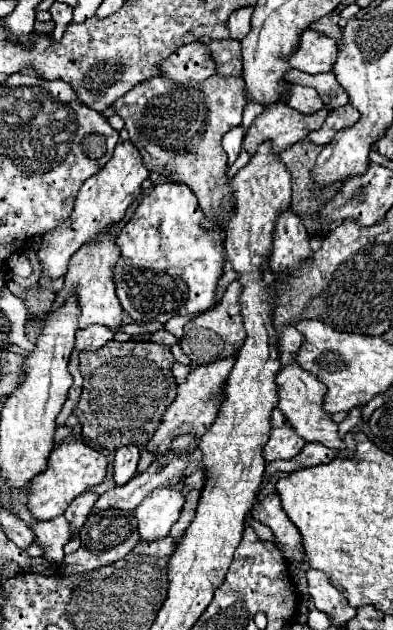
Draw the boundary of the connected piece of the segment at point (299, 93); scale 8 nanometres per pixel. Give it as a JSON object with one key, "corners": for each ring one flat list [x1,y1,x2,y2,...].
{"corners":[[287,83,287,93,285,93,287,103,301,111,301,113,315,113,317,109,321,109,321,97,315,89,311,87,303,87,303,85,295,85,295,83]]}

